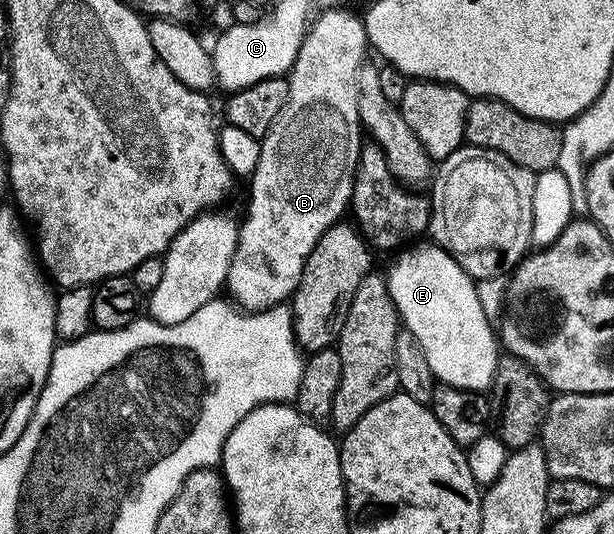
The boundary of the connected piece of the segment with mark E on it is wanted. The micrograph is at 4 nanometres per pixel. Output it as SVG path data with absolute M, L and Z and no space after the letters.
M431 241L417 242L396 257L392 268L386 271L388 292L401 324L422 345L422 353L426 353L426 362L437 380L463 391L487 392L496 375L498 335L493 324L488 324L472 276L462 270L454 256Z

